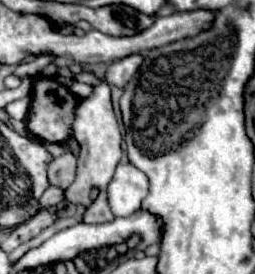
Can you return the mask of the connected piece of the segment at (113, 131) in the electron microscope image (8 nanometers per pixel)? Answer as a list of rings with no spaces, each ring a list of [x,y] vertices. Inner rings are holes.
[[[103,81],[99,85],[93,87],[93,93],[89,97],[83,97],[79,99],[77,107],[75,107],[75,121],[73,121],[73,137],[79,141],[81,145],[81,153],[79,153],[79,163],[77,163],[77,179],[75,183],[65,191],[65,199],[71,201],[71,203],[77,203],[77,193],[89,193],[93,187],[99,187],[101,189],[101,195],[95,199],[95,201],[87,201],[91,203],[87,207],[87,213],[83,215],[83,221],[85,223],[107,223],[107,221],[113,221],[113,213],[109,209],[109,203],[107,203],[107,197],[105,197],[105,187],[107,183],[111,181],[111,175],[117,167],[117,163],[121,161],[121,155],[123,155],[123,149],[121,149],[121,131],[119,131],[119,125],[117,125],[117,117],[113,113],[113,105],[111,105],[111,87]]]

